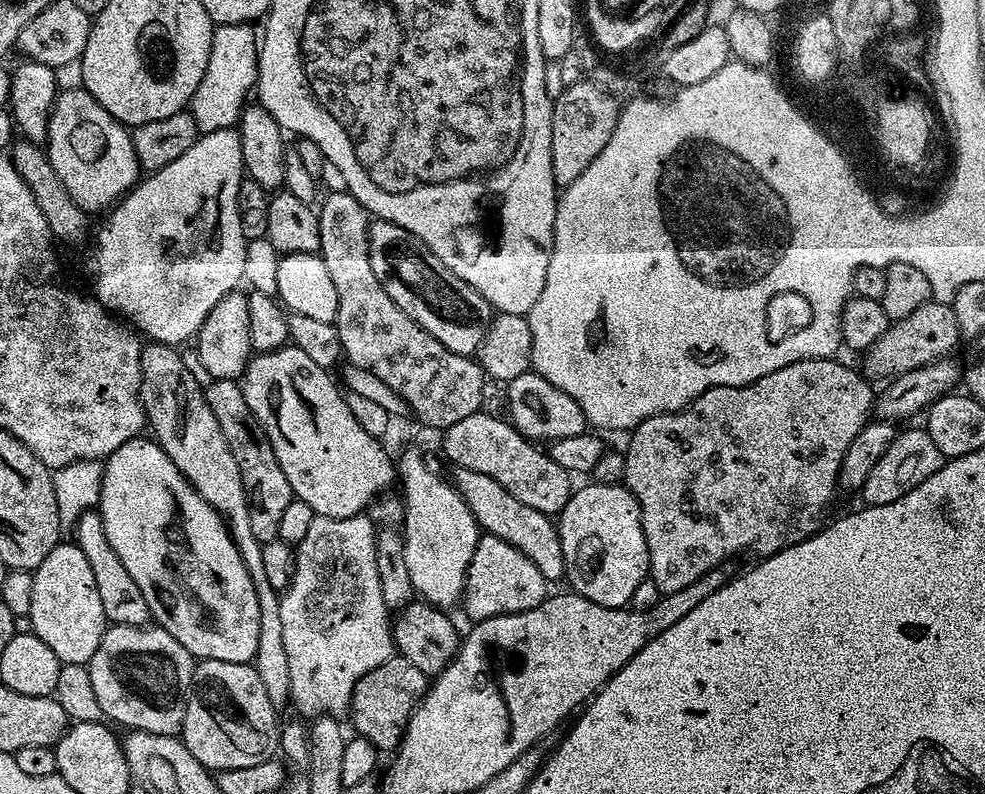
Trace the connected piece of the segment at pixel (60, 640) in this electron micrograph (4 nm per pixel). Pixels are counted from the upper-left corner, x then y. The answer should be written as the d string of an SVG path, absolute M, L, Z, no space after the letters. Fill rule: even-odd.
M61 542L32 572L33 597L27 619L32 620L31 631L60 660L61 665L87 665L102 642L102 634L109 623L98 599L98 586L94 583L94 574L86 554L82 554L75 542Z

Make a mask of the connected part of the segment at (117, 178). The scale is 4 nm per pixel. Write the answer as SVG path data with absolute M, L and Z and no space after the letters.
M82 86L57 95L48 119L46 153L74 204L87 214L111 209L141 179L131 131L119 124Z

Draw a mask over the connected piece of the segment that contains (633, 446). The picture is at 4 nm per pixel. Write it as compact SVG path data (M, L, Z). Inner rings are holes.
M829 358L826 360L803 360L802 362L794 362L790 366L786 366L782 370L774 370L774 374L766 374L766 378L758 378L758 382L747 384L746 386L718 386L706 390L698 398L694 398L692 404L688 404L680 412L663 412L654 418L646 418L637 428L631 429L628 440L628 448L623 449L624 461L626 462L626 470L624 471L624 479L622 481L625 488L629 488L634 494L634 498L640 507L640 517L642 518L642 530L646 538L646 546L648 547L648 571L650 579L654 582L654 586L658 586L661 594L670 592L677 592L678 590L686 590L686 586L690 586L694 582L698 582L698 578L702 578L710 570L721 567L725 563L724 559L727 556L732 556L735 552L740 552L743 548L756 548L757 557L763 558L765 556L772 556L776 552L780 552L784 548L789 548L792 544L802 542L808 536L819 532L822 525L825 523L826 517L824 515L828 512L828 507L832 504L832 499L838 496L838 481L840 478L840 467L842 466L842 458L846 458L846 450L850 447L850 442L854 442L854 438L858 438L858 434L864 425L869 423L870 417L874 412L874 392L872 396L872 388L867 379L859 371L856 372L852 368L847 368L844 364L839 364L839 359Z

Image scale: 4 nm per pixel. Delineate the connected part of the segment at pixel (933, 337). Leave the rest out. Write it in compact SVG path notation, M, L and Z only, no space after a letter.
M929 302L918 306L914 314L906 314L906 318L889 323L887 330L868 350L863 353L865 377L888 376L895 378L910 370L918 370L927 364L951 357L956 343L962 337L962 329L954 314L951 304Z

